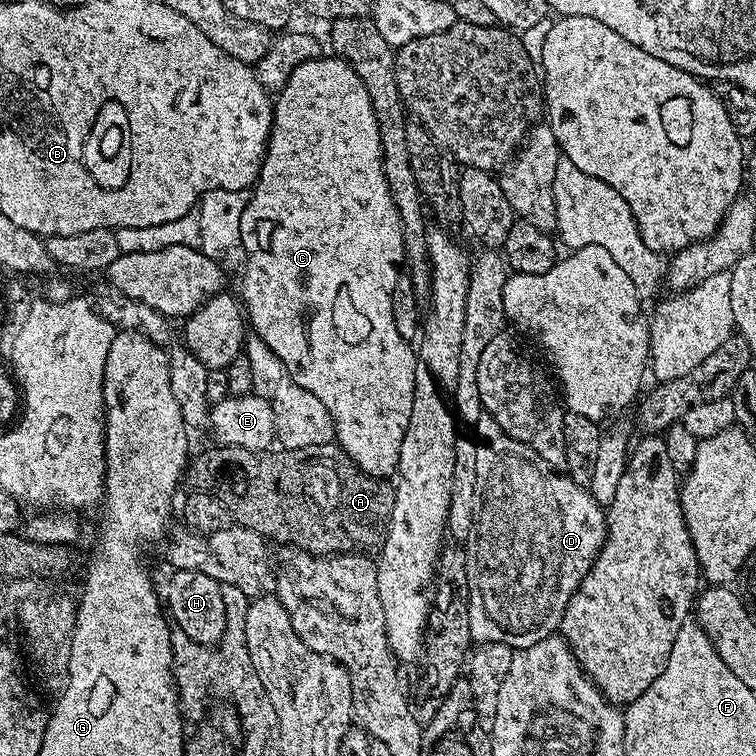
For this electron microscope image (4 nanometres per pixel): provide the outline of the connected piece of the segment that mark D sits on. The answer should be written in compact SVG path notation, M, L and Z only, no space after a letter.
M487 414L474 426L476 442L476 523L468 558L470 634L477 645L502 642L515 650L553 635L570 598L608 537L605 509L570 476L543 460L532 445L510 435Z

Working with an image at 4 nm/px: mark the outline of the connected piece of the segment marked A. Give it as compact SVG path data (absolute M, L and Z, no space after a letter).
M331 442L324 445L306 446L305 449L283 449L283 450L265 450L261 453L251 452L245 448L239 448L233 444L227 446L211 446L205 452L200 452L196 457L189 459L186 464L186 480L189 480L196 490L211 490L215 495L221 497L224 502L224 508L229 517L237 525L248 527L256 531L258 535L263 536L268 542L277 540L280 544L293 544L293 549L307 552L309 556L334 556L346 552L363 553L365 550L379 549L384 543L384 535L388 533L388 523L392 520L392 511L394 510L394 498L396 497L395 487L387 479L371 476L363 472L350 457L344 453L344 449L339 444Z

